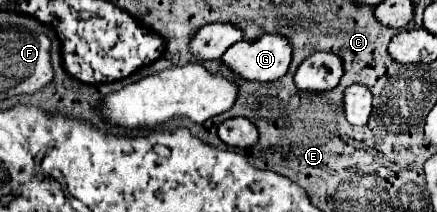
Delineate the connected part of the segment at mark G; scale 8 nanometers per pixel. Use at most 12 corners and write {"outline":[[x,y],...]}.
{"outline":[[280,35],[238,41],[222,55],[236,75],[284,77],[292,45]]}

